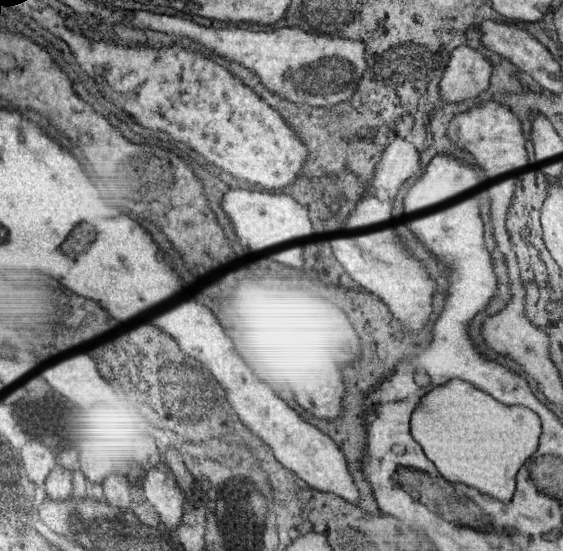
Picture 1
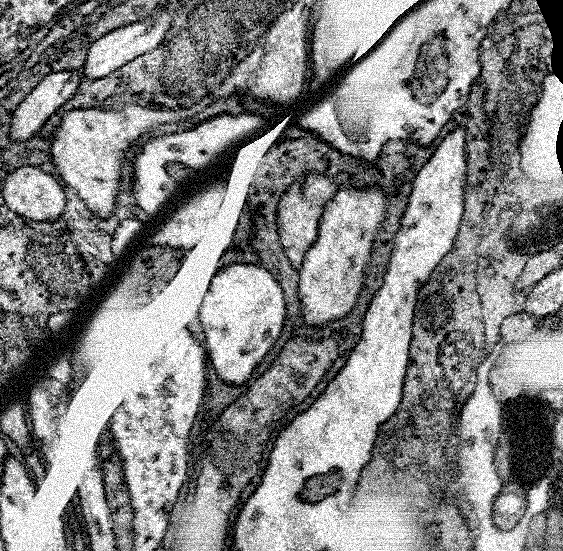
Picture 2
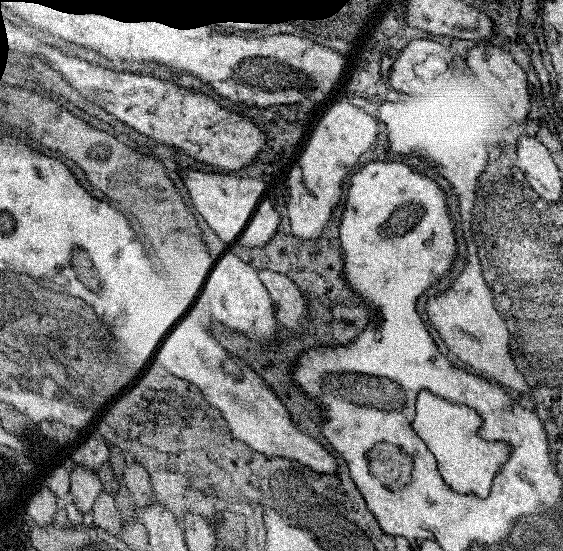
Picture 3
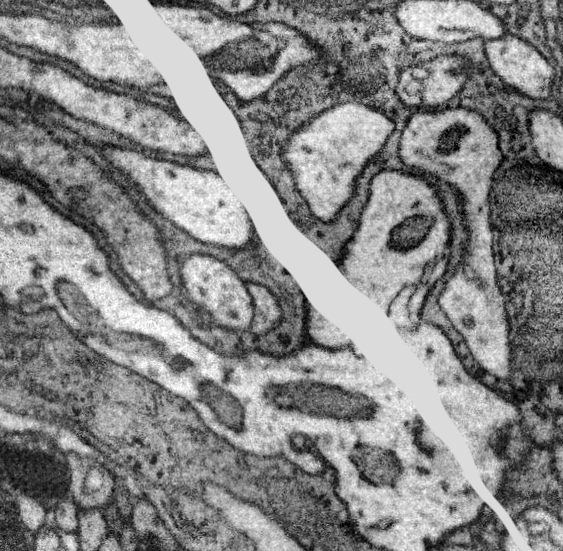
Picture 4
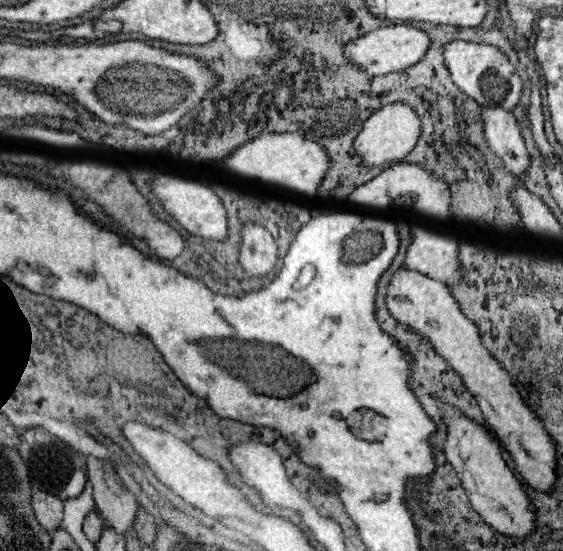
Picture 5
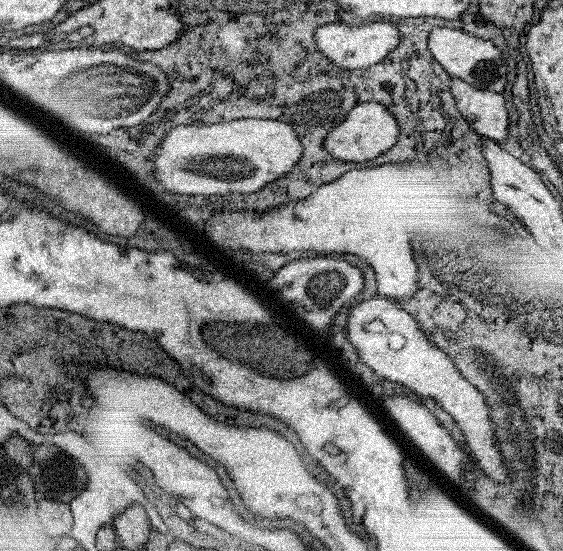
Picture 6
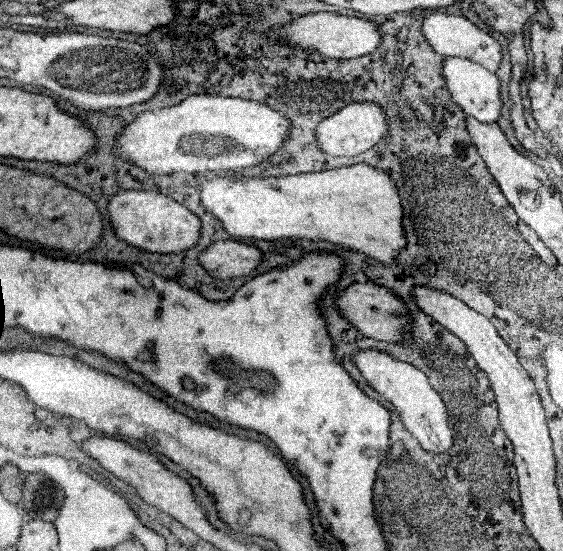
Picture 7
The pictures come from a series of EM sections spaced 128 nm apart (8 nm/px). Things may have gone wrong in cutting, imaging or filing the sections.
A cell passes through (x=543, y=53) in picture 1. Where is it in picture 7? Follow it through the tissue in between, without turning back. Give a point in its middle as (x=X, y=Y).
(x=344, y=37)

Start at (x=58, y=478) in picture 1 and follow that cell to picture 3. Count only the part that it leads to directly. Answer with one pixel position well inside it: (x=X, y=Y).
(x=40, y=508)

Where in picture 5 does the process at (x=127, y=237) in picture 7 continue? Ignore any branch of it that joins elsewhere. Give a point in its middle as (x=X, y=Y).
(x=194, y=207)

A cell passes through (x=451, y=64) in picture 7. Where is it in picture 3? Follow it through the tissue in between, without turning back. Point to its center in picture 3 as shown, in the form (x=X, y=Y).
(x=537, y=164)

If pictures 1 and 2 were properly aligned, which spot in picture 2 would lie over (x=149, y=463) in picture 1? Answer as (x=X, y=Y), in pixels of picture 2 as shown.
(x=511, y=326)

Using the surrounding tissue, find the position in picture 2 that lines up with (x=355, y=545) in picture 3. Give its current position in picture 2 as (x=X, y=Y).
(x=511, y=102)

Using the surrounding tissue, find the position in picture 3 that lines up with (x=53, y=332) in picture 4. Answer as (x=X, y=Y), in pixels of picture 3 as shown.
(x=78, y=326)

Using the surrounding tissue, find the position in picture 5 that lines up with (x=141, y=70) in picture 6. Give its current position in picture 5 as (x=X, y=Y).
(x=156, y=69)

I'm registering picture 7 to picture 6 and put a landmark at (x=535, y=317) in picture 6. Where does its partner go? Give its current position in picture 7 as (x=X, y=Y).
(x=541, y=310)

